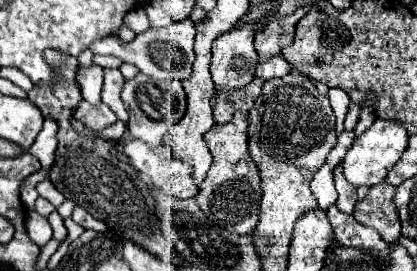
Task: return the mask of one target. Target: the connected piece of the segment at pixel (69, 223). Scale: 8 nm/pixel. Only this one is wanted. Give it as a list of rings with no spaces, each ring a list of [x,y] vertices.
[[[66,217],[64,219],[64,225],[68,229],[68,243],[72,243],[74,239],[78,239],[84,233],[84,227],[82,225],[76,225],[76,221],[72,221],[72,217]]]

